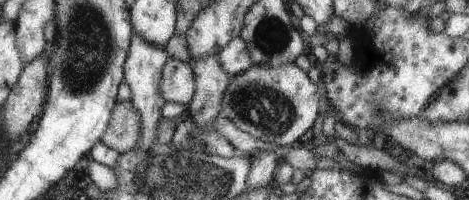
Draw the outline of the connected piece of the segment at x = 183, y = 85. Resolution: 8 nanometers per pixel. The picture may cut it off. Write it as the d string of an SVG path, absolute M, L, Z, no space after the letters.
M172 57L167 59L161 82L164 99L188 105L194 98L195 84L194 69L189 62Z

